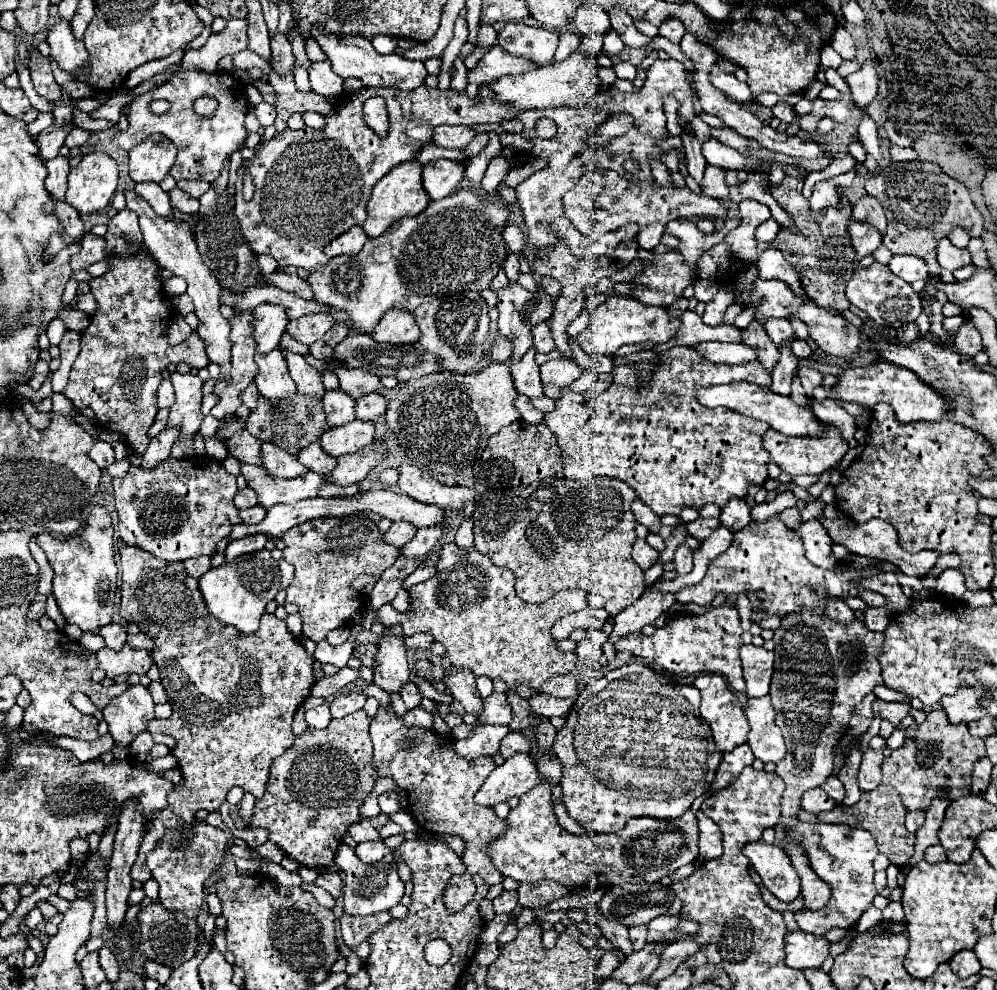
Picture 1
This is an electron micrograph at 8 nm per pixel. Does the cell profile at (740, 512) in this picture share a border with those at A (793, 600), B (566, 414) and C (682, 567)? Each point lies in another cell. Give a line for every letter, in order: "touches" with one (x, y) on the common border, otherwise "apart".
A: touches (743, 527)
B: touches (731, 499)
C: apart

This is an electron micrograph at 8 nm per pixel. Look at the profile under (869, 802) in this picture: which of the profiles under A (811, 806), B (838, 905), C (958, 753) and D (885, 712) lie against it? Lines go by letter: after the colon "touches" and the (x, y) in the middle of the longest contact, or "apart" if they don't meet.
A: touches (828, 810)
B: touches (872, 835)
C: touches (898, 793)
D: apart

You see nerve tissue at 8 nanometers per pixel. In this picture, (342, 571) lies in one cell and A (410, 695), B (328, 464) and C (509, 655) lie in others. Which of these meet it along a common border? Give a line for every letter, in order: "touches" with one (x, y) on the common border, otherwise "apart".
A: apart
B: apart
C: touches (357, 613)

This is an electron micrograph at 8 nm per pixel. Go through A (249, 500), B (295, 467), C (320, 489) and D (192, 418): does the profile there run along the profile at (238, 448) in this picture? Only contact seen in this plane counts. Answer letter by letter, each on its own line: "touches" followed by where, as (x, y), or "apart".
A: apart
B: touches (259, 454)
C: touches (250, 463)
D: apart

